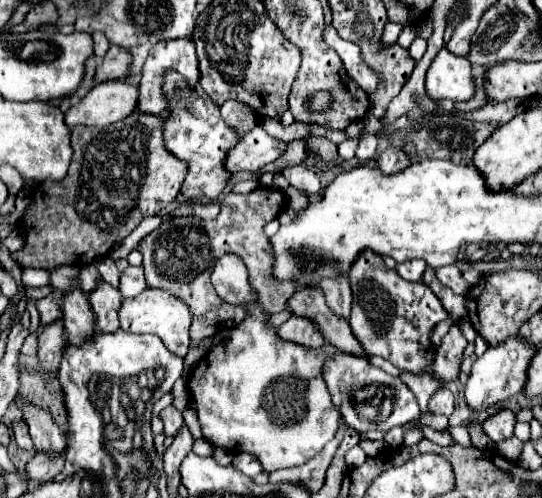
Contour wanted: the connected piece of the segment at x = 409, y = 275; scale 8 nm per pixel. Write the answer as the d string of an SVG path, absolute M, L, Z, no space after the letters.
M412 260L396 266L396 272L408 282L422 282L424 270L426 270L426 262L420 262L420 260Z

